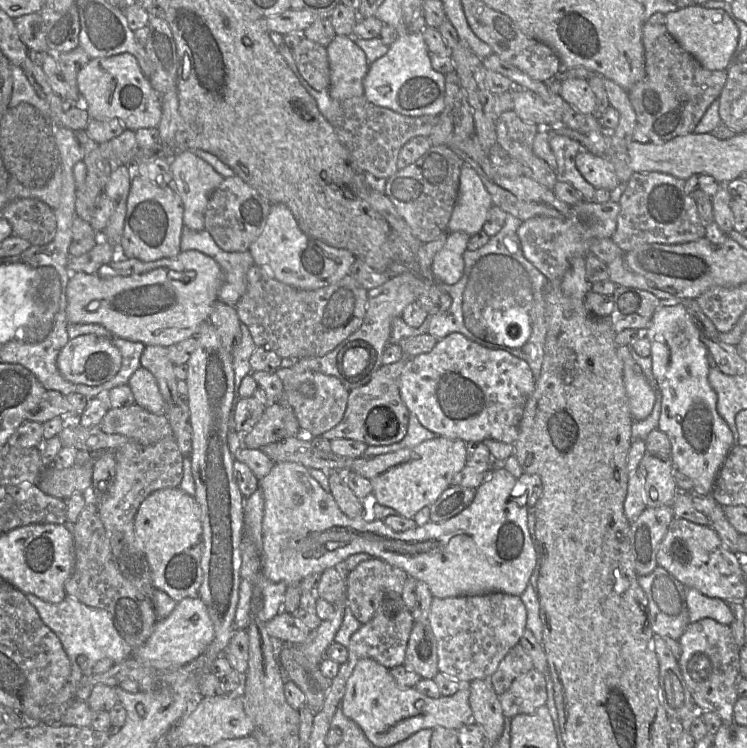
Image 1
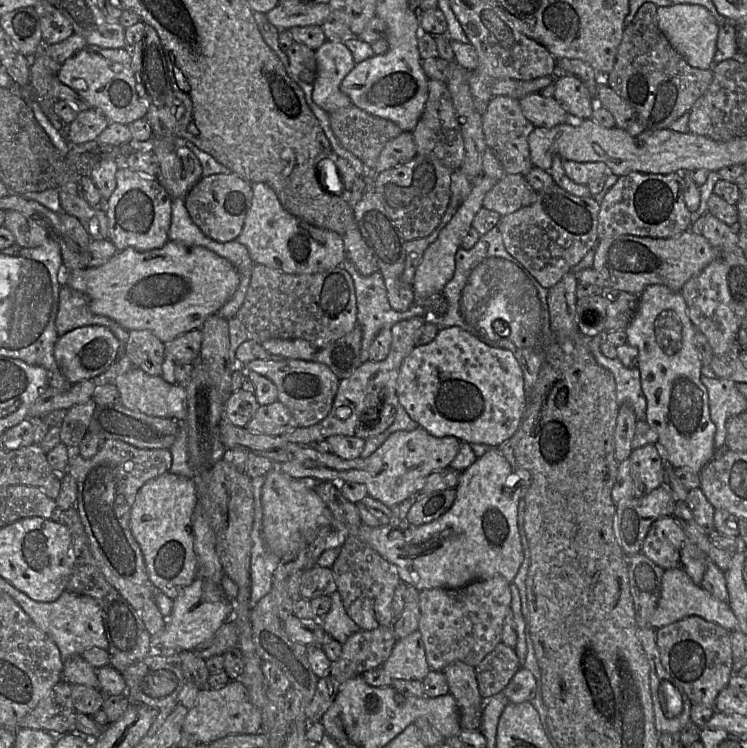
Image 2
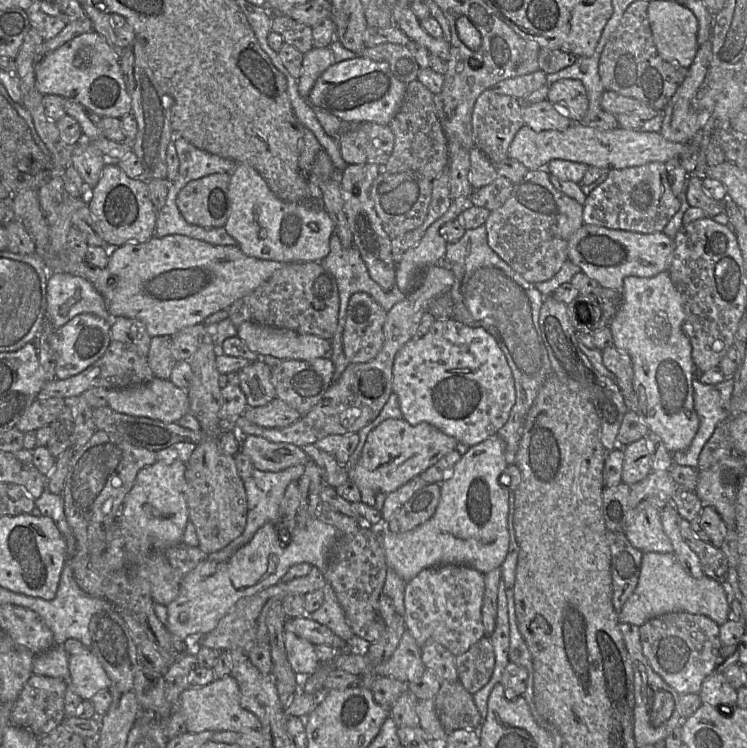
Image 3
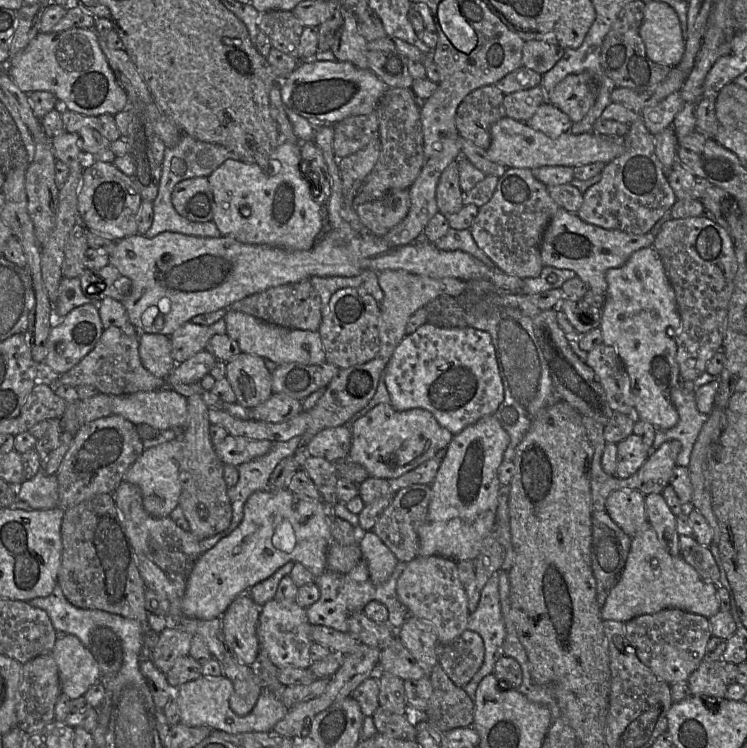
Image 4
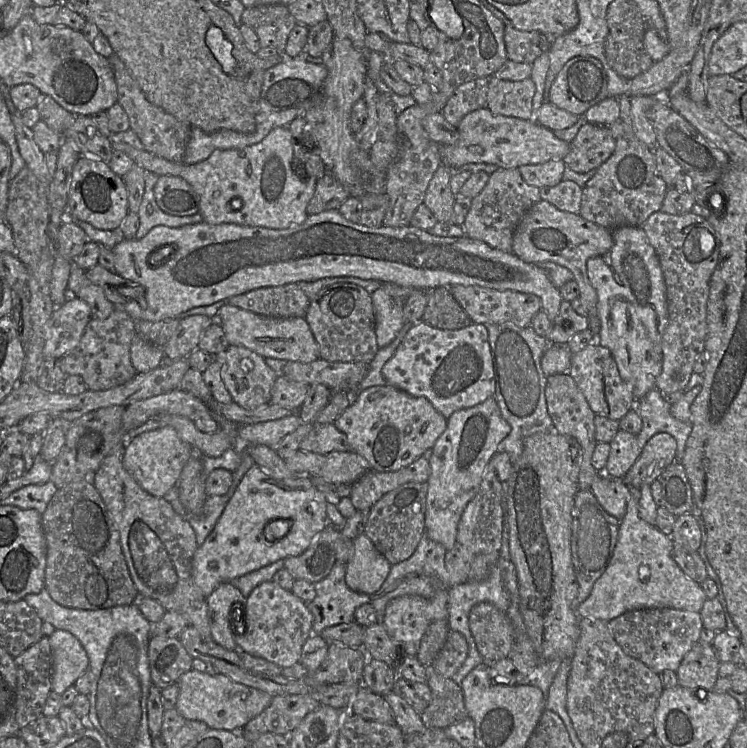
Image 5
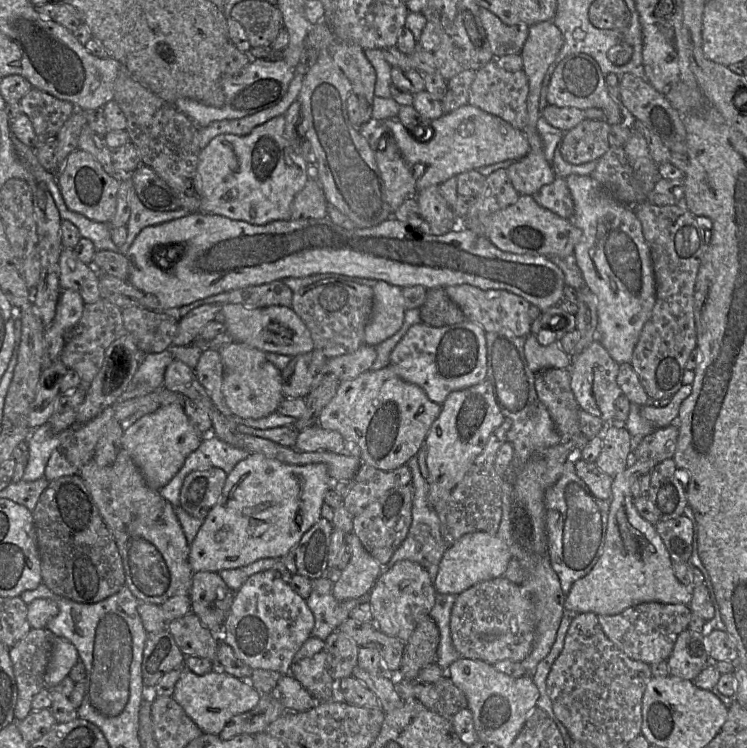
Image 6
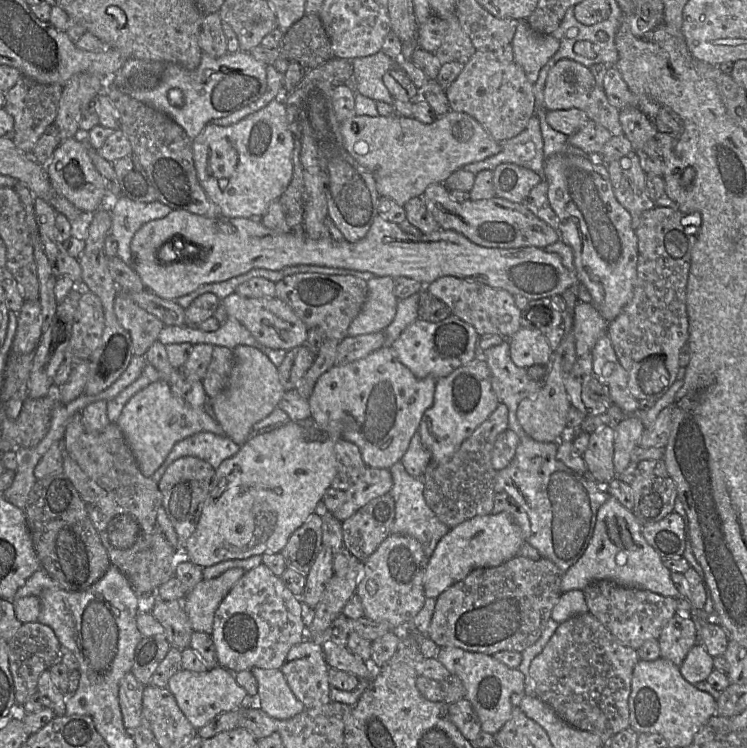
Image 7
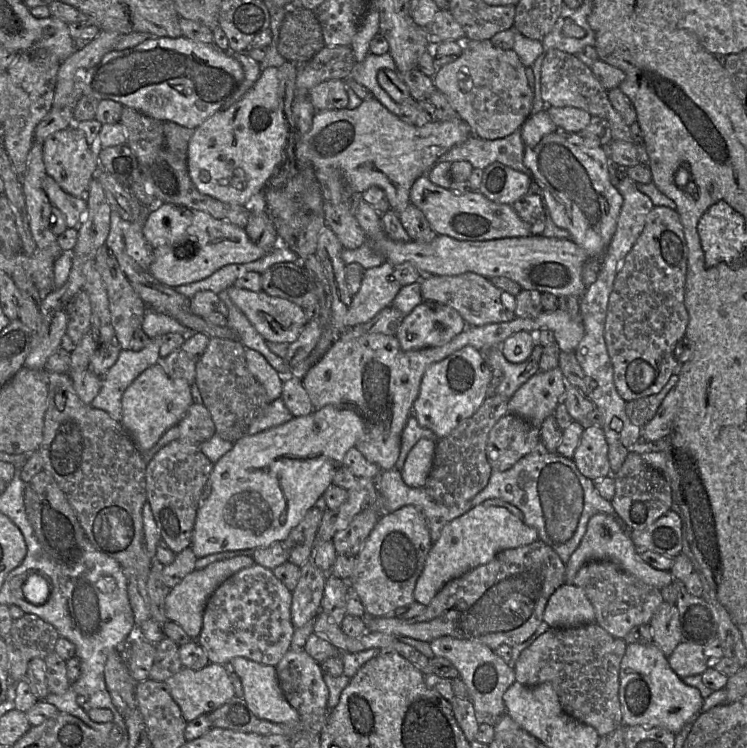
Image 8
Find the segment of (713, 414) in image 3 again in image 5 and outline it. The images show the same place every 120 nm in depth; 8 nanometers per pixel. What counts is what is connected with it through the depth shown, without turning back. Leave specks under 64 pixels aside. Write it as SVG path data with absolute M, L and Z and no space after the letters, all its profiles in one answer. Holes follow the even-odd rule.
M653 389L644 397L634 400L634 408L642 419L642 429L636 435L641 446L657 433L669 433L677 441L677 459L681 461L686 447L687 439L692 431L690 422L680 421L672 416L669 404L663 394Z

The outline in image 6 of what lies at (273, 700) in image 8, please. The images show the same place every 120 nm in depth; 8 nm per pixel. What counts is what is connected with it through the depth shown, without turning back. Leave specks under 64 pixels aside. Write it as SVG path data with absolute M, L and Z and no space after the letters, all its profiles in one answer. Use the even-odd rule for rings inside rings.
M290 674L281 676L277 682L275 693L288 711L307 711L319 703Z

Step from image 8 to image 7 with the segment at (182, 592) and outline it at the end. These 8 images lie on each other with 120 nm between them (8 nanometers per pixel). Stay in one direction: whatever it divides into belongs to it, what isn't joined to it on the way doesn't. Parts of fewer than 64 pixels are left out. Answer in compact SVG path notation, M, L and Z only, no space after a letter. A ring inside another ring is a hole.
M231 568L216 578L203 579L186 594L182 604L194 631L212 633L217 608L245 572Z

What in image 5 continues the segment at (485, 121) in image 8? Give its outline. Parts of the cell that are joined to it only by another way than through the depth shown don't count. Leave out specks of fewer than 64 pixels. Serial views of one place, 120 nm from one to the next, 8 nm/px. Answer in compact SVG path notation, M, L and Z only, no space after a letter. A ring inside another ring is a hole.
M495 75L489 78L486 108L494 114L530 120L534 113L533 97L536 91L534 82L528 78L522 81L501 80Z

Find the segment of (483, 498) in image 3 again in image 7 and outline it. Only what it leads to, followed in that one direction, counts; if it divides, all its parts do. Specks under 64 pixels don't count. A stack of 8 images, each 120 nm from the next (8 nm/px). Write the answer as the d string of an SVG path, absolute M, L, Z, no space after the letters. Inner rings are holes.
M481 357L437 379L433 404L424 412L418 428L421 442L430 452L431 462L440 463L450 458L498 404L491 386L490 369Z

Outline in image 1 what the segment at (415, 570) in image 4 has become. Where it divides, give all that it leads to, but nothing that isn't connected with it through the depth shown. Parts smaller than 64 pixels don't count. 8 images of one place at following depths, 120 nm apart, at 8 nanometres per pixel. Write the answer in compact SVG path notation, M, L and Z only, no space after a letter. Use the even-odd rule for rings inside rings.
M502 592L434 597L428 624L437 642L439 672L467 685L475 679L489 679L510 649L519 644L527 629L527 610L520 597Z

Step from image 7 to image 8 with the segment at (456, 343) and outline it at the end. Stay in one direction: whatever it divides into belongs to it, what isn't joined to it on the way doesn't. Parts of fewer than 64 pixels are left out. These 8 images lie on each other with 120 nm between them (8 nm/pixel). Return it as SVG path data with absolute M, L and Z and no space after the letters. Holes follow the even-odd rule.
M422 301L403 317L395 336L404 351L418 350L442 346L467 326L453 308L445 305L431 308Z

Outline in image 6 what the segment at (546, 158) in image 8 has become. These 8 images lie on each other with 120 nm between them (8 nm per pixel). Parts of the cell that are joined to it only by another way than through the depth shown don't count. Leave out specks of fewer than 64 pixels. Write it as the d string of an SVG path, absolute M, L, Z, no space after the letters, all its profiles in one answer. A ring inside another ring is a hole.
M572 174L565 180L574 203L573 215L568 220L581 230L574 256L595 298L598 342L616 363L630 364L641 330L651 317L656 301L650 248L633 207L616 200L590 175Z

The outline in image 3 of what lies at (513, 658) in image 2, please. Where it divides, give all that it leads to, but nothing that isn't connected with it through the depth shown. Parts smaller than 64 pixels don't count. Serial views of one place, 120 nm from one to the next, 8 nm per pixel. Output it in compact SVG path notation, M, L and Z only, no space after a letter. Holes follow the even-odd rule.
M483 637L465 653L455 657L458 681L472 695L491 679L496 664L493 644Z

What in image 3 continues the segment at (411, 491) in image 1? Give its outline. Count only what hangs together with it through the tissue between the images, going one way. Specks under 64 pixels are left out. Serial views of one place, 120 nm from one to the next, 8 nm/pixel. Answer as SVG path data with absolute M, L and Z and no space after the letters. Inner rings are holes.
M404 419L382 421L367 436L357 463L347 468L349 480L361 491L361 502L375 506L378 493L389 494L434 465L460 443L434 426L422 422L411 425ZM254 435L240 438L240 452L249 456L254 467L260 471L279 472L310 461L302 447Z

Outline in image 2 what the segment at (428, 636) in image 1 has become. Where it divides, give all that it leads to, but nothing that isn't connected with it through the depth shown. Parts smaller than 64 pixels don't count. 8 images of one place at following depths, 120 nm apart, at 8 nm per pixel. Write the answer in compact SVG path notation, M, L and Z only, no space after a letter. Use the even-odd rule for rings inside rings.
M416 630L397 641L381 668L392 679L422 681L430 672L420 631Z

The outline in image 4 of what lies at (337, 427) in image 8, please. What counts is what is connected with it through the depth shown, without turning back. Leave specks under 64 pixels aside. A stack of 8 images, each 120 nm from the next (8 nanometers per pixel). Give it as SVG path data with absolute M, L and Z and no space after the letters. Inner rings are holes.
M288 489L254 492L244 505L243 518L239 525L215 546L203 552L195 562L180 604L182 615L200 620L220 619L236 597L248 593L250 588L272 576L287 562L301 563L318 578L327 570L331 542L328 505L323 501L293 493Z

